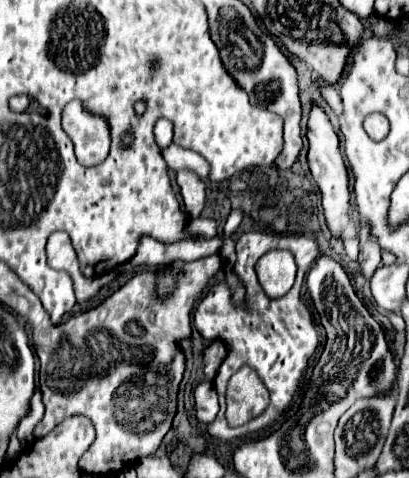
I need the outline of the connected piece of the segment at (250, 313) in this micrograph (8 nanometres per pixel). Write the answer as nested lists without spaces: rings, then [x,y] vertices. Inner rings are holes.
[[[246,232],[238,238],[235,249],[236,262],[233,271],[238,274],[238,278],[242,280],[242,284],[246,288],[248,306],[244,310],[236,308],[230,300],[230,292],[226,292],[226,286],[212,286],[212,290],[202,298],[202,302],[198,304],[198,308],[194,312],[194,324],[196,324],[196,330],[202,334],[202,338],[206,338],[206,340],[216,338],[218,340],[218,336],[220,336],[230,346],[230,352],[224,358],[224,362],[222,362],[222,366],[214,378],[214,388],[216,388],[218,398],[220,398],[220,412],[218,412],[216,420],[212,424],[208,424],[208,434],[212,434],[214,438],[220,438],[220,440],[242,438],[246,434],[252,434],[252,432],[258,432],[258,430],[270,426],[280,416],[280,412],[292,402],[292,396],[298,390],[298,384],[300,384],[302,374],[308,366],[308,360],[314,356],[314,352],[320,344],[318,332],[312,324],[312,316],[310,316],[308,308],[304,306],[304,302],[300,300],[300,288],[304,284],[304,278],[306,278],[308,270],[312,268],[314,260],[318,258],[316,240],[295,234],[278,236],[278,234],[264,234],[264,232]],[[272,248],[290,250],[296,258],[296,264],[298,264],[296,284],[292,286],[292,290],[286,296],[282,296],[278,300],[272,300],[262,292],[255,271],[256,260]],[[242,364],[248,364],[250,368],[254,368],[258,372],[258,378],[264,382],[264,386],[270,392],[270,404],[258,418],[246,422],[244,426],[230,428],[226,418],[224,418],[224,410],[226,410],[224,392],[226,392],[226,382]]]

